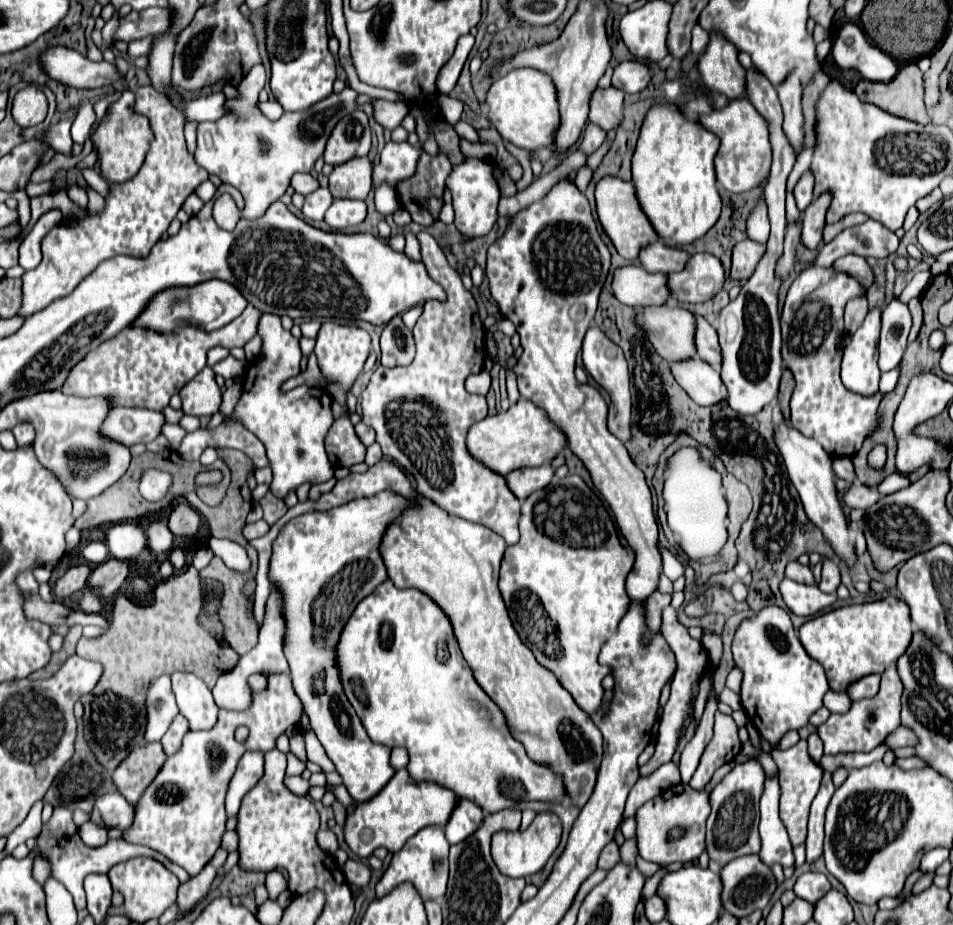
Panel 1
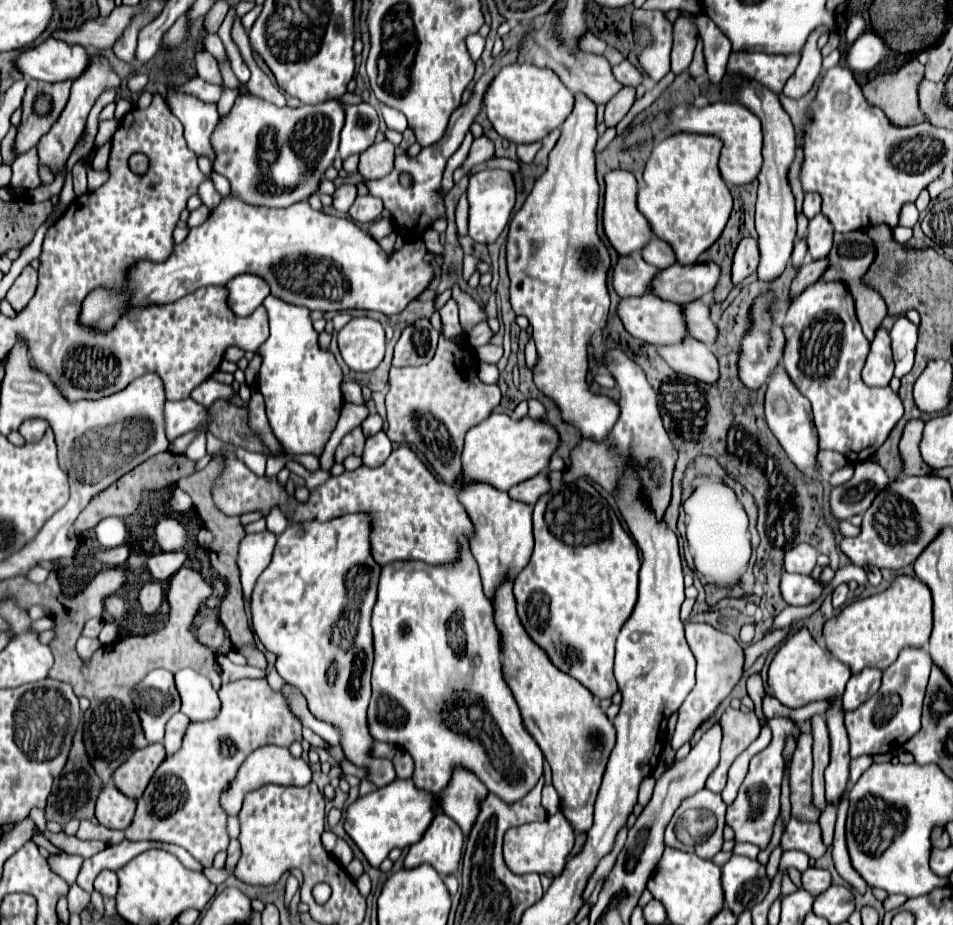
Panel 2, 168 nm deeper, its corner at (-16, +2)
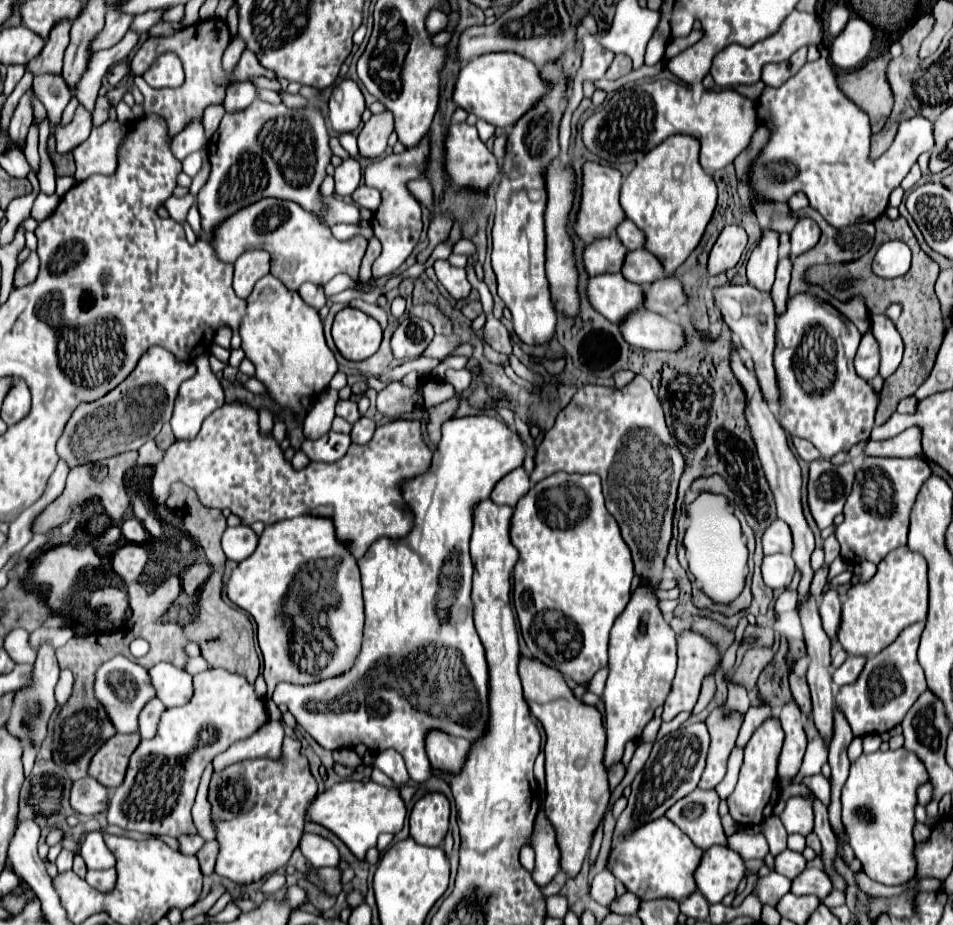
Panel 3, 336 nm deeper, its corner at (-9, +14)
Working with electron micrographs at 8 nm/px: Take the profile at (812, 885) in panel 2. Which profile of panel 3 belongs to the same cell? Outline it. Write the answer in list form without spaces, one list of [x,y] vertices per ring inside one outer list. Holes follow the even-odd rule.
[[[785,850],[775,858],[775,872],[787,876],[787,878],[797,878],[807,866],[807,860],[803,858],[803,854],[793,852],[793,850]]]

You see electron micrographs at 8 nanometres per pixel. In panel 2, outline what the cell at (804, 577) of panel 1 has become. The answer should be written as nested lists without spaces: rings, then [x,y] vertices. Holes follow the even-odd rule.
[[[796,544],[784,552],[784,570],[810,574],[816,566],[816,550],[810,544]]]

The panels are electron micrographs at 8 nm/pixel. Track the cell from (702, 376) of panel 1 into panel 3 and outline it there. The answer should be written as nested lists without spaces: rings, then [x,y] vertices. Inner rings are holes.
[[[649,310],[635,312],[635,316],[629,316],[629,320],[625,320],[625,324],[621,324],[619,328],[623,332],[623,338],[631,346],[645,350],[681,352],[687,346],[685,330],[681,324]]]

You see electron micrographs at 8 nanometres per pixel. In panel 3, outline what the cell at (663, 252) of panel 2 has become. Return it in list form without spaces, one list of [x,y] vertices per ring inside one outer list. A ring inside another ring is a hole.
[[[625,220],[625,222],[621,224],[621,228],[617,228],[617,236],[619,236],[619,240],[625,244],[627,250],[645,248],[645,234],[643,234],[631,220]]]

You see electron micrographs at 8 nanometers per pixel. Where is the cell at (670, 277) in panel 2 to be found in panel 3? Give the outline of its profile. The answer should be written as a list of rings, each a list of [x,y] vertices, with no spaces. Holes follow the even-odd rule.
[[[633,250],[627,254],[625,264],[623,264],[623,276],[635,284],[649,286],[657,280],[669,278],[663,264],[659,262],[657,256],[653,256],[647,250]]]

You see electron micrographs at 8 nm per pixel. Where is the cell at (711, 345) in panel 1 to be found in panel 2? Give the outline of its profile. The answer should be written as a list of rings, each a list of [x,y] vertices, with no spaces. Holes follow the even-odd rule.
[[[692,300],[684,308],[684,318],[688,324],[688,334],[704,344],[712,344],[718,336],[716,324],[710,320],[710,308],[702,300]]]

